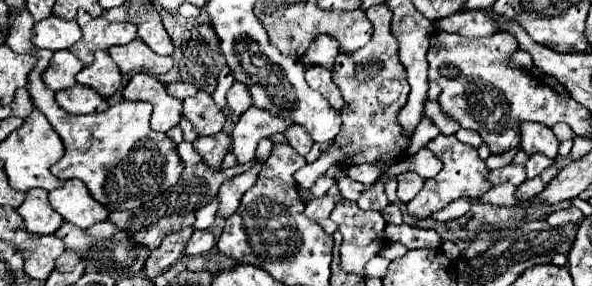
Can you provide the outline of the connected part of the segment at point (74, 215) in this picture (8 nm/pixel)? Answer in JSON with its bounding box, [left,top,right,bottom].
[50,180,108,228]

